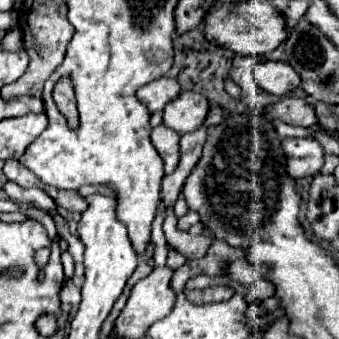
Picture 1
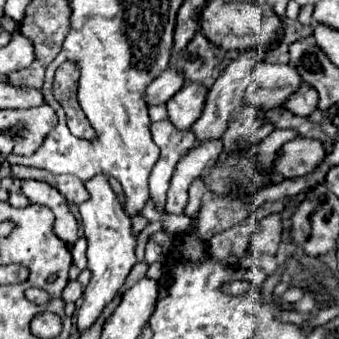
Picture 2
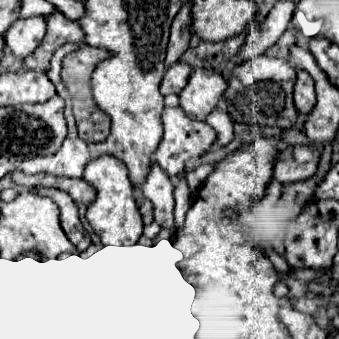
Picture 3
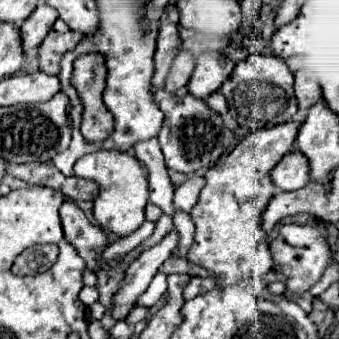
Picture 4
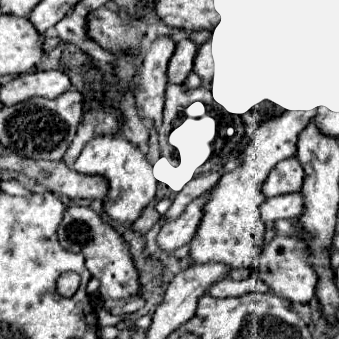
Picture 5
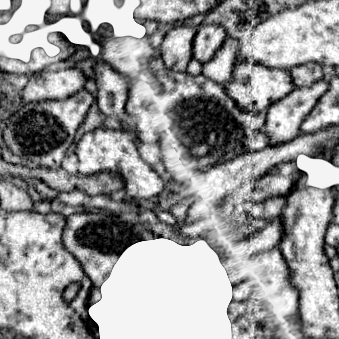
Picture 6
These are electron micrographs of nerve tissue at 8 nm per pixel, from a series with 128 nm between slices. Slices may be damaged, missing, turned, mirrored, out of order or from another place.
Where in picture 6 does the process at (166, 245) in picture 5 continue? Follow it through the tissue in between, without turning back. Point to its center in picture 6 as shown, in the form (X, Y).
(225, 179)

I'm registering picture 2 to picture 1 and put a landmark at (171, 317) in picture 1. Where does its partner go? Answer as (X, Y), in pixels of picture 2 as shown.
(166, 318)

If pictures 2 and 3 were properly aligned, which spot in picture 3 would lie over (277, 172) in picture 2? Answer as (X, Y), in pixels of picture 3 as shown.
(279, 173)

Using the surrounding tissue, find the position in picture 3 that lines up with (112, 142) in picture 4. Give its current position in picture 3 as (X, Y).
(112, 136)

